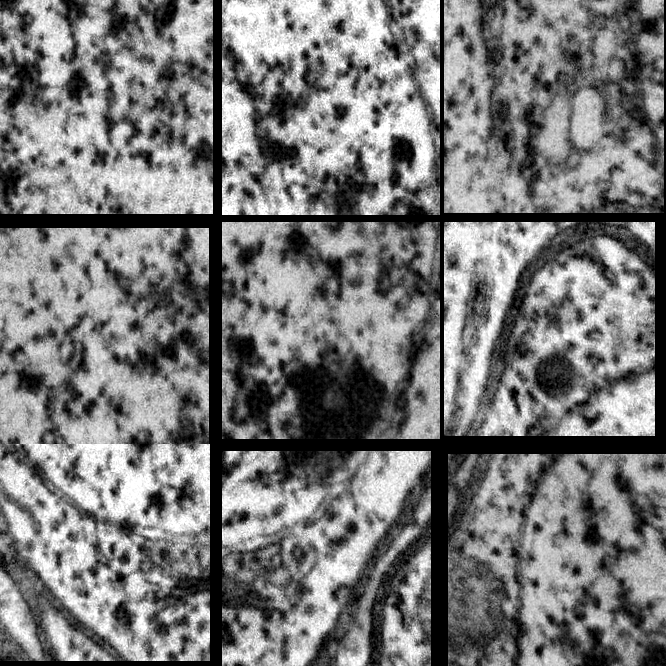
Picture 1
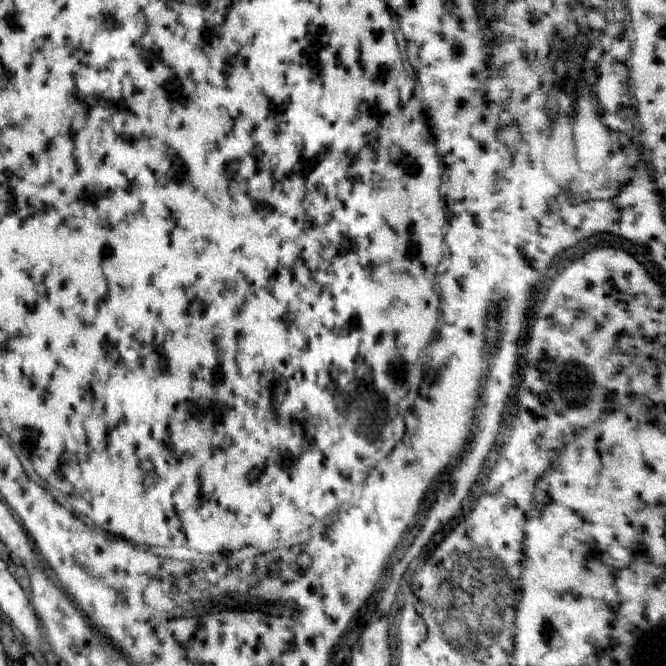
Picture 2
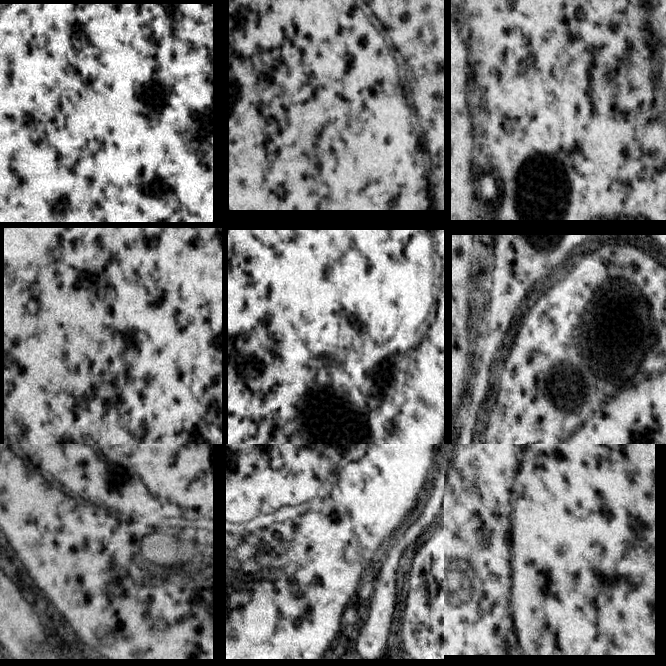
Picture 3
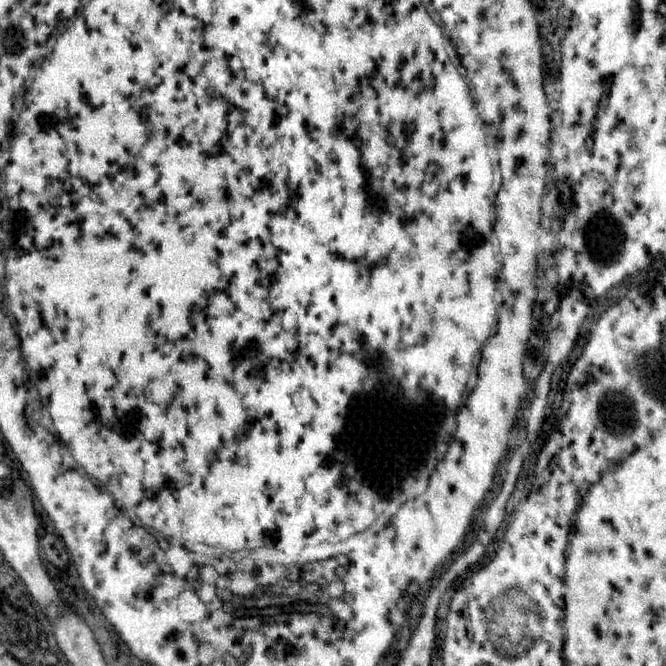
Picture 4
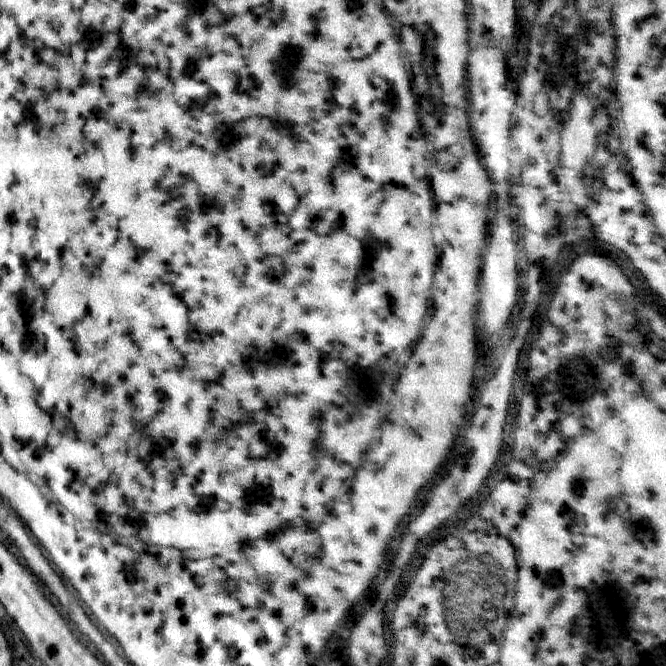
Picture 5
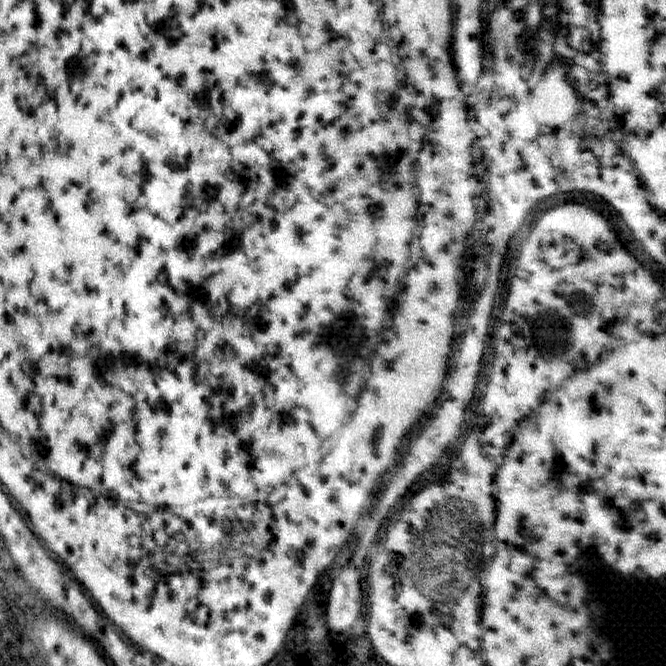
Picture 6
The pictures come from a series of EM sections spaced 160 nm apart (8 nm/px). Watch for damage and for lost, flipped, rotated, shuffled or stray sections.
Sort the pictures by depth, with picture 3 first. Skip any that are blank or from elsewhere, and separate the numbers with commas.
3, 4, 1, 2, 6, 5

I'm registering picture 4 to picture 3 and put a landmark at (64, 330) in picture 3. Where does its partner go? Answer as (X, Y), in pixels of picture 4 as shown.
(128, 332)

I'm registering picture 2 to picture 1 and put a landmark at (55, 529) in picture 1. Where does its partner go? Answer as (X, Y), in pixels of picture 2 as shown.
(76, 548)

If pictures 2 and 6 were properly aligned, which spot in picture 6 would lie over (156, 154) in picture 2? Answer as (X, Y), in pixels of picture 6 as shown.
(131, 108)

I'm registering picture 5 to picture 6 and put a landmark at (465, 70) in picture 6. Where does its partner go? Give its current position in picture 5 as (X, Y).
(490, 116)

